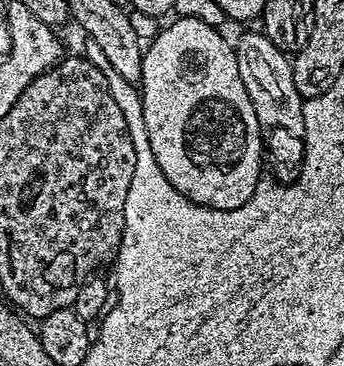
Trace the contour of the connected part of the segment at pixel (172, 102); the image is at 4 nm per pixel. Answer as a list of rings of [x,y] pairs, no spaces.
[[[182,16],[173,19],[173,24],[169,28],[164,28],[152,40],[152,45],[144,48],[144,61],[142,62],[142,78],[139,82],[140,97],[142,98],[142,110],[144,111],[144,121],[146,122],[146,134],[150,138],[150,150],[154,150],[154,158],[158,166],[162,168],[162,174],[185,196],[187,200],[192,200],[196,204],[201,204],[204,208],[217,208],[218,210],[234,210],[240,208],[254,194],[254,186],[262,178],[260,172],[260,152],[262,156],[262,131],[258,118],[254,114],[254,106],[250,102],[250,94],[246,94],[246,86],[242,86],[242,74],[238,74],[238,58],[235,47],[226,37],[220,33],[219,27],[198,22],[198,18]]]

